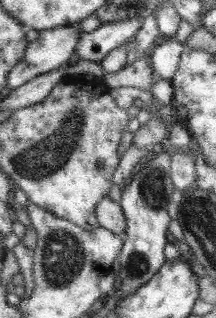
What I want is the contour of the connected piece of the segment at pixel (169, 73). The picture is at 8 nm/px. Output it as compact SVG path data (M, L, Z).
M173 38L159 40L150 51L150 66L158 79L170 81L177 72L184 45Z

